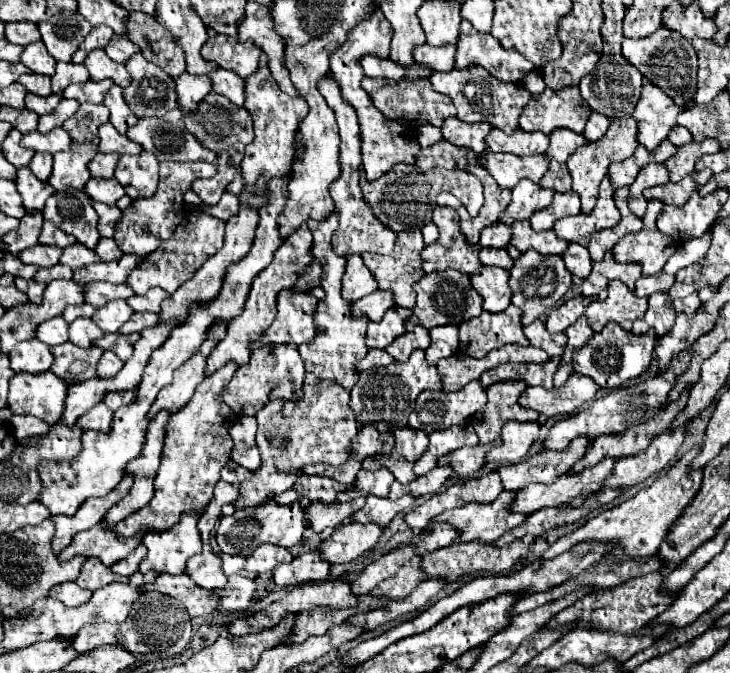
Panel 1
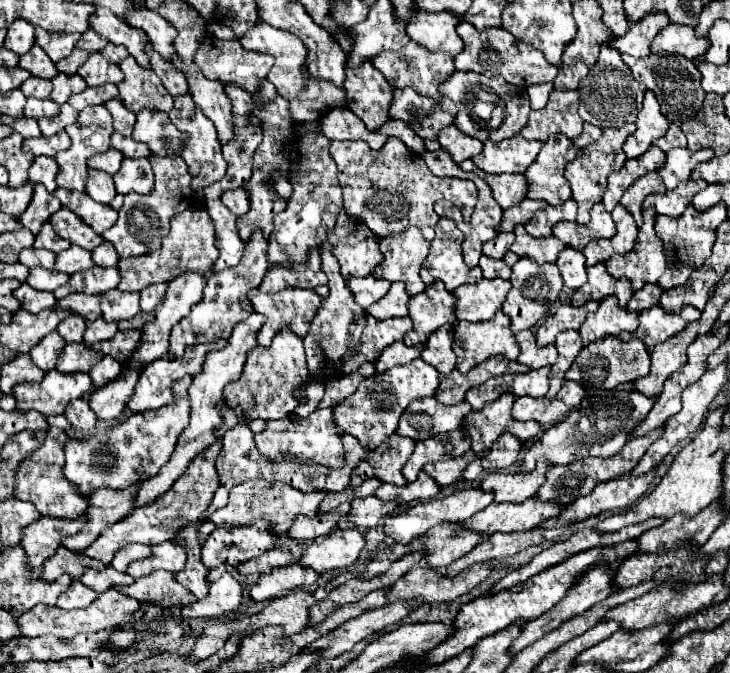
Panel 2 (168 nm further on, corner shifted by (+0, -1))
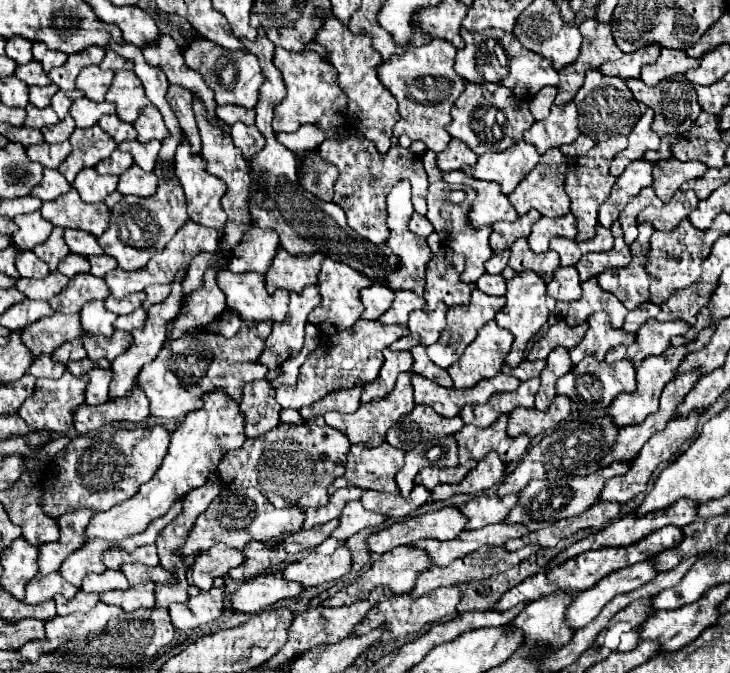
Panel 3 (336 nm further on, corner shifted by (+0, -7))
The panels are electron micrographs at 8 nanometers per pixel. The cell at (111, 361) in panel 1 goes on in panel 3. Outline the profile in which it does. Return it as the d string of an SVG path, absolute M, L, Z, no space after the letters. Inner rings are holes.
M93 368L89 372L89 384L85 388L85 402L95 406L109 400L109 382L111 382L111 370L99 370Z

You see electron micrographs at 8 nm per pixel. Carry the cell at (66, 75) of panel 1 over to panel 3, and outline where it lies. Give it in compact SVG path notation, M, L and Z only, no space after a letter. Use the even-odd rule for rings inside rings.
M59 90L55 96L53 96L53 100L51 100L51 108L57 112L57 116L63 120L65 116L67 116L67 112L69 112L69 106L73 104L73 100L77 100L77 98L81 98L83 96L83 92L79 92L79 90L71 90L71 92L63 92L63 90Z

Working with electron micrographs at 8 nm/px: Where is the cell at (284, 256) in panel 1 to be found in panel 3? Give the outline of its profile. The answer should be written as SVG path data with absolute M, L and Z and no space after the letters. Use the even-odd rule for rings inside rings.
M221 392L203 396L203 402L205 402L203 408L199 412L191 412L191 416L185 416L179 430L171 436L167 456L161 468L155 472L155 476L147 484L143 484L131 500L115 504L107 512L97 512L89 520L85 528L85 542L101 538L105 542L115 544L133 534L141 534L155 518L165 516L173 506L173 502L177 502L193 488L199 488L207 482L209 472L217 470L217 464L221 462L223 448L225 450L241 448L247 436L245 436L245 418L239 406L229 396L221 396Z

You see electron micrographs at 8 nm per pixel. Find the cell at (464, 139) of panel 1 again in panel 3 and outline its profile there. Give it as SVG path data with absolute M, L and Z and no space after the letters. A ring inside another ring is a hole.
M451 140L449 146L437 154L437 166L441 172L461 170L463 166L473 166L477 160L477 154L471 152L465 144L459 144L459 140Z

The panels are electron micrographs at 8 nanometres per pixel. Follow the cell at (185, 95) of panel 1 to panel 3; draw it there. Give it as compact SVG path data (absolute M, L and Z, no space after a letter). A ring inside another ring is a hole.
M187 140L181 142L181 146L177 148L177 154L175 154L175 176L179 178L183 190L185 190L185 196L187 196L187 212L189 212L189 218L201 226L207 226L207 228L215 228L215 230L223 230L225 226L225 212L221 208L221 198L225 194L225 184L217 178L217 176L211 176L205 168L203 168L203 156L191 156L191 152L187 152Z

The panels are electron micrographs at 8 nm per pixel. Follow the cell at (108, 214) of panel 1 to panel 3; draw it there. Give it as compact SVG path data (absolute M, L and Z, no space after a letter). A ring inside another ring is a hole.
M75 188L53 202L45 202L41 214L53 226L85 230L97 238L107 230L109 224L109 208L103 202L83 202Z

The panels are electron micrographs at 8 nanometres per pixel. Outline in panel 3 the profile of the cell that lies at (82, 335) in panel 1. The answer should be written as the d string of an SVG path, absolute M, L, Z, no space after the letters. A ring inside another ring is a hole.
M93 300L87 302L81 312L79 312L81 324L83 328L87 328L87 332L91 334L103 334L103 336L111 336L115 332L113 322L117 320L117 316L113 312L107 312L103 300Z

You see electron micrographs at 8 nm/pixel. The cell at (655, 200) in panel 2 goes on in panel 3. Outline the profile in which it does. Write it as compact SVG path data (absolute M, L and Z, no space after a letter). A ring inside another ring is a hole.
M679 190L679 192L675 192L675 196L671 198L669 204L663 204L661 208L647 206L639 214L639 222L651 222L655 230L671 232L671 228L675 228L683 218L687 218L697 208L697 202L699 200L697 200L695 192Z

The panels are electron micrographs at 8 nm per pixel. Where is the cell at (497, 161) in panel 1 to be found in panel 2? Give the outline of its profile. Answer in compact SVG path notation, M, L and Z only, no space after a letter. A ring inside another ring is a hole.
M465 160L459 166L463 170L477 172L491 186L491 190L495 194L495 200L503 208L509 208L509 206L513 206L513 202L519 202L519 198L525 198L525 194L529 190L525 174L487 174L487 172L479 170L475 166L475 162L471 162L471 160Z

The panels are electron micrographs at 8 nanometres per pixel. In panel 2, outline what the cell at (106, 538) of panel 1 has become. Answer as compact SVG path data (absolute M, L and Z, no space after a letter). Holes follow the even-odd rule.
M61 546L57 550L57 554L45 562L45 570L43 570L41 576L45 580L55 580L63 572L67 572L67 574L71 574L77 580L79 574L85 568L99 568L99 570L103 570L103 566L105 564L99 562L99 560L95 560L95 558L87 558L87 556L79 554L79 552L73 552L73 550L67 550L67 548Z

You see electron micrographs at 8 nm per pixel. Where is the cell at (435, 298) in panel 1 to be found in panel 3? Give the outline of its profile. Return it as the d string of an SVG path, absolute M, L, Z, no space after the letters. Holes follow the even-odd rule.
M439 304L439 308L433 312L423 312L423 310L411 312L409 322L407 322L411 332L405 338L407 348L417 346L417 344L421 344L421 346L435 344L441 336L443 324L445 324L445 312L447 312L445 304Z

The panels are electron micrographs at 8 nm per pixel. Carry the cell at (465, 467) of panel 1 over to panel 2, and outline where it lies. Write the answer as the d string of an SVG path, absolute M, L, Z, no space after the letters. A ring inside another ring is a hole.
M459 456L459 458L451 458L451 460L443 460L443 462L435 462L435 464L427 464L423 470L435 478L435 482L439 482L439 486L449 486L457 480L461 480L463 470L467 468L469 458Z

